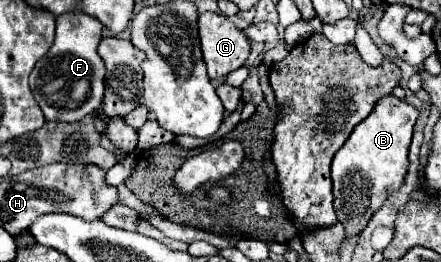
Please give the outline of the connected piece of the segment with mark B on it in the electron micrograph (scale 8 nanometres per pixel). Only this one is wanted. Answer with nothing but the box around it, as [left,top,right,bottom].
[332,94,418,236]

